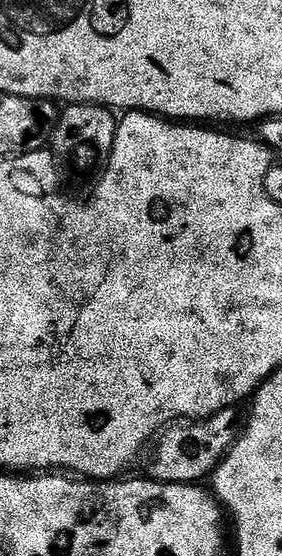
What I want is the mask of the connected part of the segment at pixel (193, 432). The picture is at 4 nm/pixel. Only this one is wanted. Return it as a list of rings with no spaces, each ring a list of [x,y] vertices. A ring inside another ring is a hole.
[[[225,408],[205,420],[170,423],[152,445],[153,457],[149,460],[148,479],[157,480],[161,484],[200,485],[208,481],[225,460],[227,453],[233,449],[233,443],[237,441],[239,435],[237,414],[239,414],[237,408]]]

